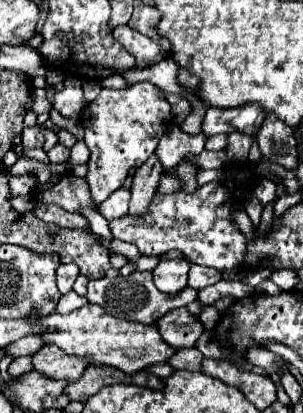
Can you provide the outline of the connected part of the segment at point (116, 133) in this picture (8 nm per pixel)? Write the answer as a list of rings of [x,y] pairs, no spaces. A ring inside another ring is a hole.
[[[139,82],[127,90],[101,90],[101,94],[87,104],[81,118],[85,126],[85,144],[91,150],[85,178],[95,206],[103,204],[123,186],[129,168],[141,166],[149,154],[155,152],[170,118],[173,118],[170,103],[151,82]]]

